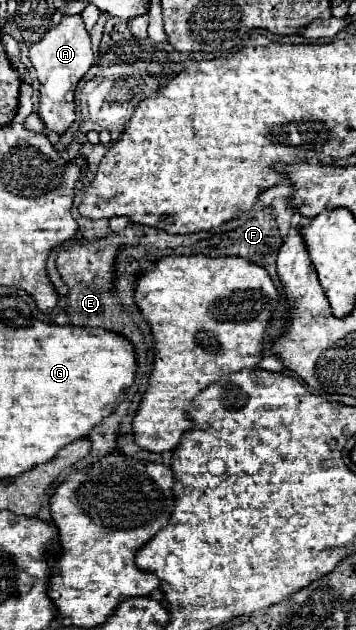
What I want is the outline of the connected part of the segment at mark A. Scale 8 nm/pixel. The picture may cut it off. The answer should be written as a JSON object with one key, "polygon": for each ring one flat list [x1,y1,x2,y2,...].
{"polygon":[[64,16,62,22,48,30,48,34,30,48,30,62,40,82,38,116,50,132,64,134,74,122,74,90,82,76,92,66,90,38,84,28,82,16]]}

